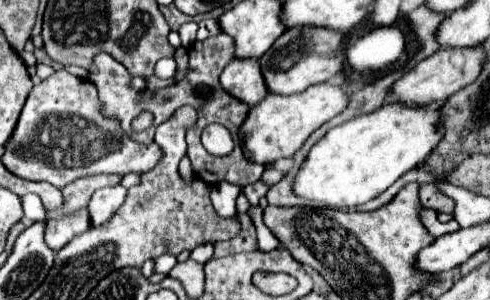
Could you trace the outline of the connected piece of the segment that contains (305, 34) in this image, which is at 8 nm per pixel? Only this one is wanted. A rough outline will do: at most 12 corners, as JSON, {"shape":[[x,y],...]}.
{"shape":[[289,28],[259,58],[271,92],[343,70],[343,32]]}

